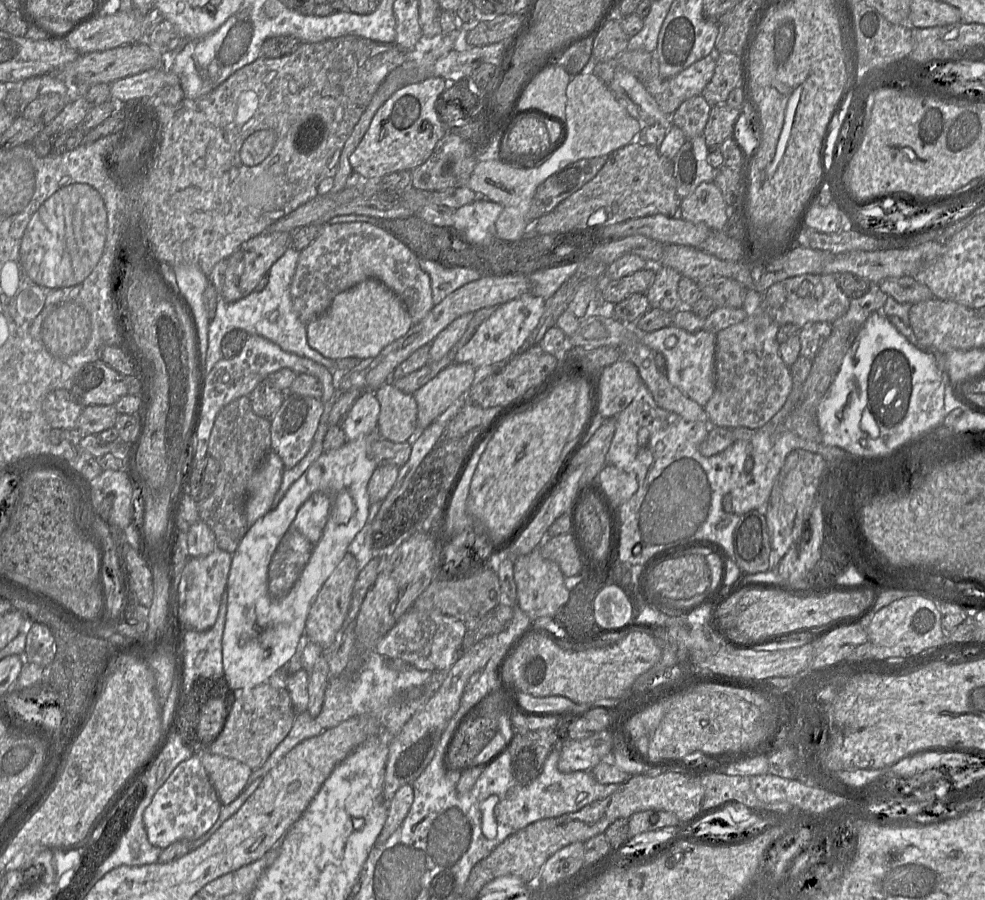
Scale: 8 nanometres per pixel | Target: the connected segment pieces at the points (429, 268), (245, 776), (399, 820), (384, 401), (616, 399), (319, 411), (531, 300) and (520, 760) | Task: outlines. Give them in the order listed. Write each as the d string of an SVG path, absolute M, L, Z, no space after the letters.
M418 259L421 269L426 272L431 280L431 292L432 300L434 305L440 303L447 295L451 294L453 291L462 287L463 285L476 281L482 277L482 274L477 271L481 268L487 271L484 267L470 266L464 267L443 267L439 263L435 263L431 260Z
M207 750L198 753L221 804L233 802L246 788L253 770L238 760L212 754Z
M404 785L395 793L390 801L387 818L376 839L376 845L383 845L389 837L402 825L414 800L412 785Z
M391 382L374 392L380 404L377 436L394 443L411 444L419 432L414 396L397 389Z
M620 358L600 371L599 413L603 419L615 418L635 398L642 383L639 371L630 361Z
M285 393L285 398L271 419L271 450L281 458L284 468L296 466L308 453L324 411L321 399L298 394Z
M522 294L497 307L484 321L472 338L458 351L453 363L468 363L475 369L497 364L517 354L517 351L537 327L544 312L545 299L531 294Z
M553 728L515 732L509 753L515 774L520 784L530 784L541 773L545 760L553 749L559 747L560 737Z

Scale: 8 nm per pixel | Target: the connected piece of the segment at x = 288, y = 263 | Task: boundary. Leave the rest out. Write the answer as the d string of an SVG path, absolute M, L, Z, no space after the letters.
M289 247L284 252L284 254L271 266L270 270L268 271L268 284L260 292L253 291L246 297L235 302L226 302L224 299L220 298L217 304L215 317L209 322L208 348L204 360L205 375L207 375L207 373L211 371L213 366L219 360L223 359L223 354L221 351L222 339L227 333L229 333L233 329L244 329L249 334L257 334L259 336L262 336L277 344L282 350L310 359L320 365L323 365L324 367L336 374L337 361L324 357L319 352L309 346L307 342L306 325L298 318L293 308L290 296L290 285L296 272L299 256L300 251L294 249L293 247Z

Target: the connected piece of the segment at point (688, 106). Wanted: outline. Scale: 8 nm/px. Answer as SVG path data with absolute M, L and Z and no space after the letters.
M702 96L684 101L671 115L671 123L680 128L687 139L703 135L712 106Z

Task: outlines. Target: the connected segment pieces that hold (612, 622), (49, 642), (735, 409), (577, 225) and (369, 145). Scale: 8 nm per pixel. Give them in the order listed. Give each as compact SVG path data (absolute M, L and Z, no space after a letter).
M611 583L597 593L594 616L601 628L625 627L634 621L634 602L622 586Z
M33 622L27 637L23 658L25 662L50 666L56 653L56 643L50 628L45 624Z
M764 311L716 334L715 391L704 406L711 426L757 430L784 406L794 384L779 353L779 325Z
M633 141L612 152L591 181L550 213L532 222L530 230L547 235L572 229L601 229L633 218L656 214L678 216L679 209L680 199L672 160L663 156L657 148Z
M430 76L396 91L377 110L367 132L350 155L353 172L366 180L380 180L388 174L411 171L422 165L432 154L437 142L448 132L436 111L436 102L448 84L441 77Z

